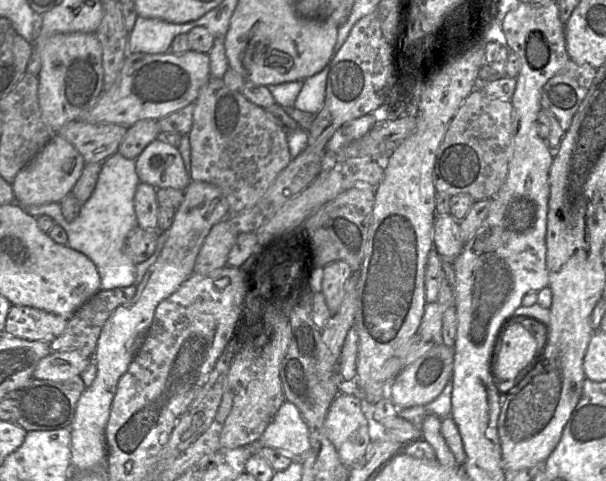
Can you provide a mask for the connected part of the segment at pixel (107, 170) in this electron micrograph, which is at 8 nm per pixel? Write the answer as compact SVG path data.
M116 152L102 162L95 189L81 205L80 213L73 221L64 218L59 202L24 209L35 218L48 215L64 228L68 236L67 245L86 255L96 266L101 279L100 290L127 287L136 283L136 264L127 256L124 246L127 236L137 227L134 196L139 182L136 161Z

